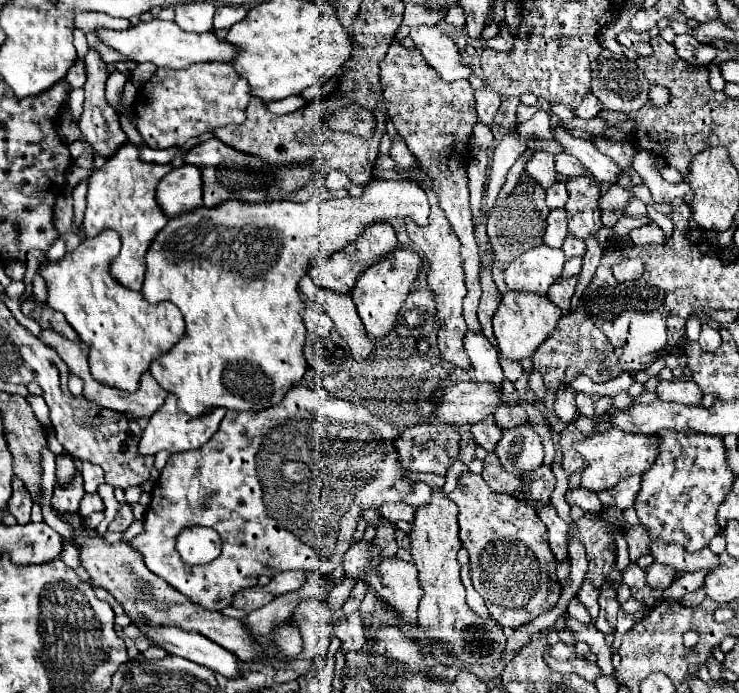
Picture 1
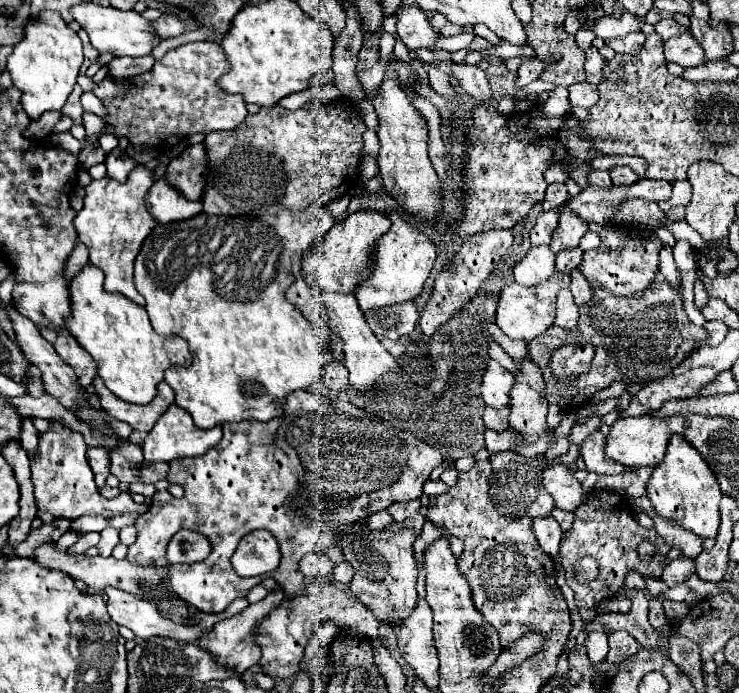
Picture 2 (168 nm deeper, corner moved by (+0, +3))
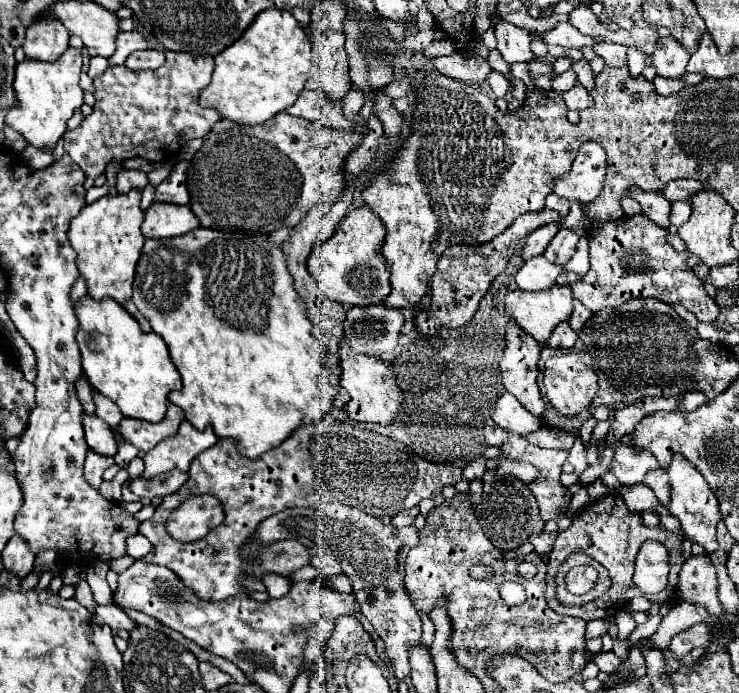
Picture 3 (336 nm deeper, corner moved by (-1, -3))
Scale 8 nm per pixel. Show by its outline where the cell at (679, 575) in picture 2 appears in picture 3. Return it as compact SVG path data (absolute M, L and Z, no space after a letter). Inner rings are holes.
M691 556L683 568L681 568L681 574L679 574L679 586L677 586L677 596L685 602L691 602L691 604L701 604L709 610L711 616L717 616L717 618L723 618L723 610L721 610L721 602L717 598L717 570L715 566L709 562L709 556Z

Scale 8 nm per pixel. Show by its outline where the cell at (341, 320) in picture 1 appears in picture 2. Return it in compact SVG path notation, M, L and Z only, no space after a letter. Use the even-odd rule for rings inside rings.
M320 294L326 314L328 314L328 326L332 332L336 332L344 340L344 366L350 372L350 384L356 390L372 390L374 382L384 376L388 370L398 370L398 364L394 356L384 348L384 344L376 338L376 334L368 328L362 310L358 308L358 302L354 294Z

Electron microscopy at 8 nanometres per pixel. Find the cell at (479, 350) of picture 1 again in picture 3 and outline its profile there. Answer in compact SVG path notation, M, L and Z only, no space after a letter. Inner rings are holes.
M503 394L497 400L497 408L493 412L493 420L507 432L525 436L531 432L537 432L543 424L541 420L537 420L533 414L529 414L529 410L525 410L519 400L511 394Z

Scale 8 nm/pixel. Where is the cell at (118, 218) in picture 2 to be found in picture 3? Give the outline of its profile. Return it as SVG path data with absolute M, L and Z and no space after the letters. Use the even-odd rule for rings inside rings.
M131 190L129 194L103 196L93 204L87 204L73 220L69 228L69 242L77 252L77 268L81 278L87 282L87 294L93 300L113 298L119 302L131 316L137 318L141 330L151 332L149 322L141 316L141 312L131 306L131 284L135 276L135 264L139 260L143 248L143 212L139 208L141 192Z

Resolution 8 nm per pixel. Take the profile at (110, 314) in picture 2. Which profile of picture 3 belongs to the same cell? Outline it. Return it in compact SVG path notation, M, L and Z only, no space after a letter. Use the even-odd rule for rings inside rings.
M83 296L77 304L83 372L89 382L107 398L111 398L125 418L161 422L167 410L167 394L181 388L181 376L175 370L165 342L149 332L143 334L137 320L123 310L115 300L93 300Z

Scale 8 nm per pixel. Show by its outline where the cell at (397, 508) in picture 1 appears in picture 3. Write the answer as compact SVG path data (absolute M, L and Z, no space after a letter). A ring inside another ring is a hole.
M411 508L411 510L403 510L399 514L393 516L391 524L393 526L411 526L415 522L415 516L419 514L419 508Z

